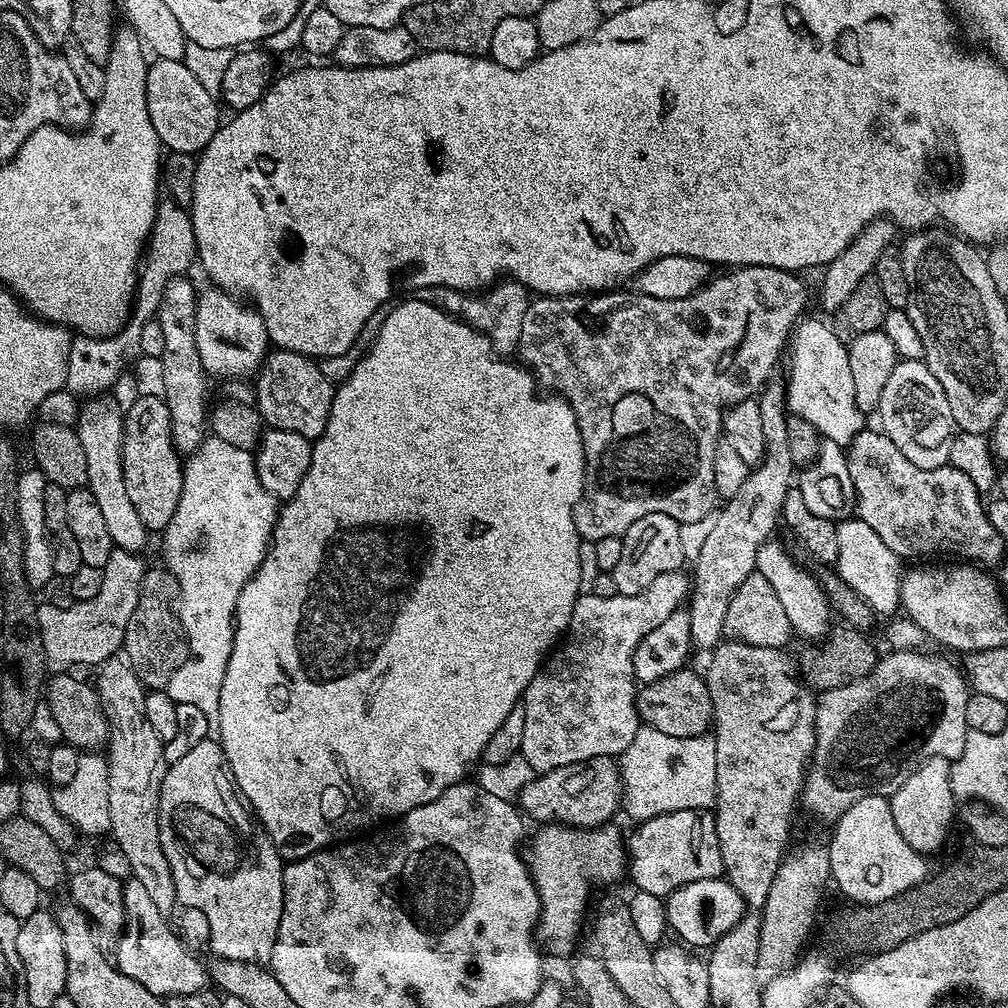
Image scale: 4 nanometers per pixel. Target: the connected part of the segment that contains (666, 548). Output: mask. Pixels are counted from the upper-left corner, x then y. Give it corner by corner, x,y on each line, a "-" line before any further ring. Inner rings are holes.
646,514
638,518
623,534
624,545
622,546
622,559
618,561
618,566
610,573
610,580
617,593
622,596
633,596
654,578
662,574
681,571
685,567
686,561
682,552
681,535
679,533
680,523
666,514

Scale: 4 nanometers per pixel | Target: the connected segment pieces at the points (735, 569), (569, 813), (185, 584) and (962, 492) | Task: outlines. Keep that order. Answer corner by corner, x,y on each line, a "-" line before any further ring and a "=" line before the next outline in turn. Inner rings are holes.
769,381
761,389
757,404
761,415
762,434
764,442
764,457
748,473
748,478
742,482
741,489
731,498
725,501
723,507
717,511
716,526
713,527
707,539
705,539
700,554
693,563
694,574
691,577
691,590
688,599
688,609
691,614
691,638
693,645
705,650
715,648
723,639
726,613
738,586
746,580
752,571
756,569
757,551
763,543
773,537
773,530
780,522
780,512
784,505
786,494
794,482
796,465
790,457
789,438
786,435
788,425
787,411
787,385
783,382
=
599,756
585,764
556,767
530,780
520,791
519,809
530,814
537,823
569,824
577,828
603,827
621,807
623,788
617,761
610,756
=
205,435
203,443
183,463
184,485
182,498
178,498
178,510
174,518
162,530
164,536
164,560
168,571
178,578
180,599
178,611
184,637
188,639
188,657
170,678
166,689
175,704
194,706
206,714
209,730
219,729
218,698
222,690
222,678
226,678
226,666
230,662
230,650
236,633
236,607
242,594
242,586
256,573
272,543
272,531
278,515
278,501
264,489
260,475
256,473
256,457
251,451
230,446
221,438
=
860,431
846,448
850,476
856,491
855,511
859,520
866,522
866,526
871,526
874,534
878,534
878,538
882,538
882,542
886,542
886,546
890,546
896,556
936,558
939,557
936,556
939,552
945,552
948,555
945,557
960,557
980,566
996,566
1005,559
1006,541
991,525
982,493
976,489
974,482
970,482
965,472
949,463
940,468
914,466
914,462
910,462
906,454
902,454
902,450
898,450
898,446
894,446
894,442
890,442
890,438
883,431
868,431

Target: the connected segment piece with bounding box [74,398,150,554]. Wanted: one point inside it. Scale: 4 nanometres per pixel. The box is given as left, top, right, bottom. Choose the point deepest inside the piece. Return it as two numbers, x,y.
100,425

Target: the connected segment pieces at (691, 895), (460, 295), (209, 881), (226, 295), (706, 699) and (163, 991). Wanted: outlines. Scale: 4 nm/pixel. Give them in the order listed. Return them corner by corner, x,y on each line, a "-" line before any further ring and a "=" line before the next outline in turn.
723,877
699,879
678,887
665,899
666,920
669,929
682,938
685,945
699,950
709,949
738,924
746,911
744,899
=
504,278
479,294
459,292
453,288
425,288
423,286
415,290
417,291
414,292
415,299
424,300
446,314
465,320
469,326
482,333
497,354
508,358
519,349
522,338
522,318
530,303
528,285
511,278
=
209,738
198,742
194,750
188,751
185,756
178,758
178,762
168,765
168,773
164,776
160,801
158,802
158,834
162,844
162,854
166,856
166,862
170,868
170,874
174,878
174,890
177,901
184,908
198,910
206,918
208,923
207,947
216,951
215,955
221,960
233,960
234,962
248,962
250,964
263,965
271,961
274,942
278,934
278,926
282,918
282,906
284,905
284,864
279,859
271,858
264,852
255,852
252,848
240,848
240,840
236,837
236,799
234,781
231,772
228,771
228,759
224,756
224,750
215,739
=
208,286
205,292
203,289
197,295
194,327
198,354
205,372
212,378
221,376
224,382
255,377
270,352
266,322
260,311
239,295
222,288
=
685,666
673,676
662,678
653,684
643,685
636,698
636,709
641,721
662,734
674,734
674,738
694,738
705,735
713,727
712,699
703,675
699,671
691,672
=
130,878
123,885
124,931
114,953
119,971
161,998
205,991
212,980
207,965
195,957
197,955
187,948
173,925
168,924
165,913
151,900
142,882

